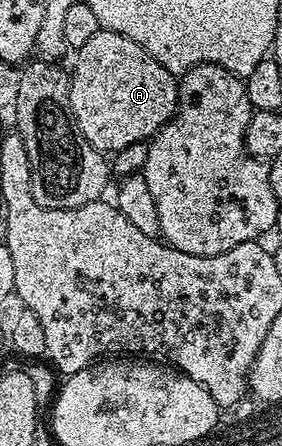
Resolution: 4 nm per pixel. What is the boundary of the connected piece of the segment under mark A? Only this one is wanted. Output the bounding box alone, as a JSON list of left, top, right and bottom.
[66,28,177,151]

